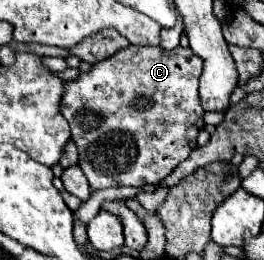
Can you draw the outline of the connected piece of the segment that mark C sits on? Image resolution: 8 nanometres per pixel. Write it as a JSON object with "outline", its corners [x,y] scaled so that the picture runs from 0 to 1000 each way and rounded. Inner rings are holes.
{"outline":[[[492,173],[439,212],[371,235],[341,281],[303,281],[288,312],[258,312],[235,388],[235,442],[265,473],[273,535],[295,565],[303,619],[341,727],[402,727],[439,712],[591,712],[636,681],[742,573],[742,527],[773,496],[773,419],[758,404],[750,327],[765,235],[727,188],[667,181],[652,196],[606,181]]]}

